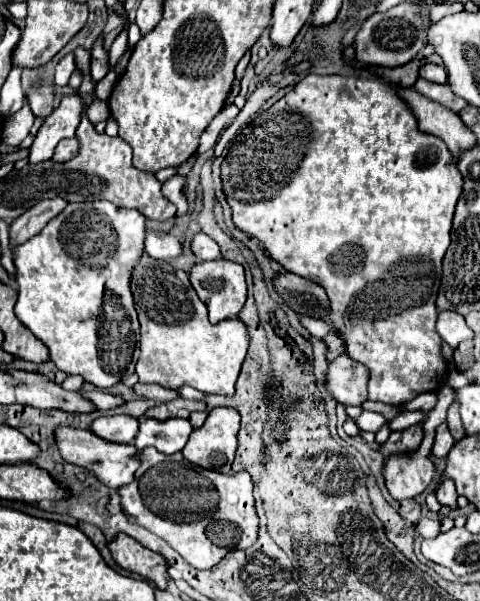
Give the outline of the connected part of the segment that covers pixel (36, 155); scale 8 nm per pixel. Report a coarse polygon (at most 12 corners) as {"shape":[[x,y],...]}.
{"shape":[[65,96],[29,148],[31,164],[51,160],[59,140],[75,138],[83,102]]}

